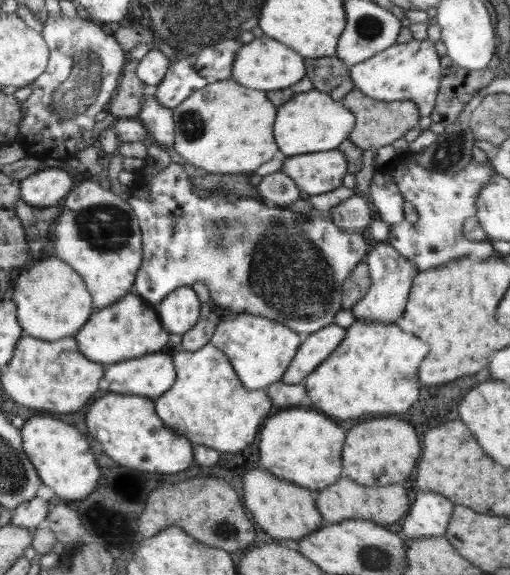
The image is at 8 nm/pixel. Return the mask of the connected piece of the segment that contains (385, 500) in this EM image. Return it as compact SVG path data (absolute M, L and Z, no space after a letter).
M341 477L336 483L315 492L315 495L315 504L324 525L340 523L345 519L366 519L386 526L396 523L410 510L408 495L401 483L384 487L368 487L356 483L348 477Z

